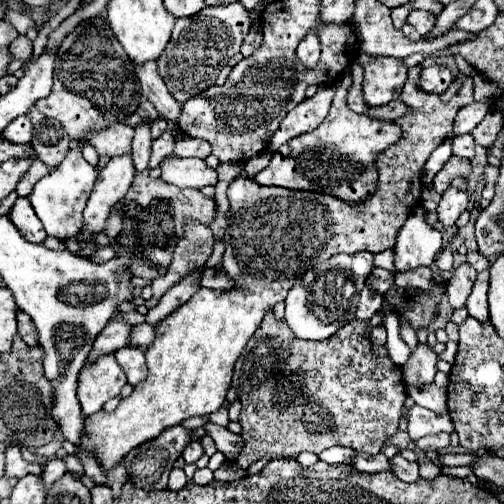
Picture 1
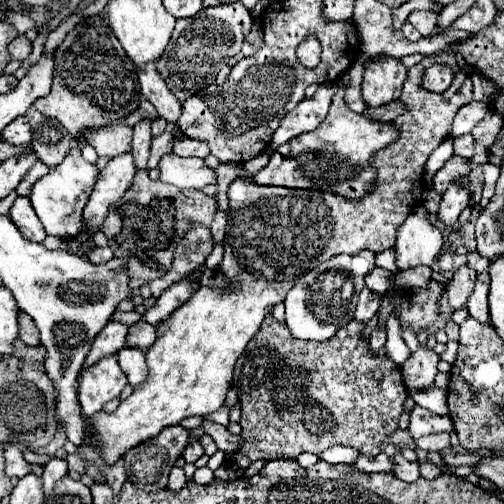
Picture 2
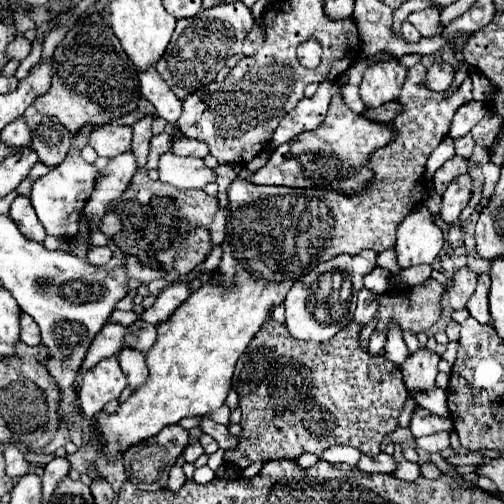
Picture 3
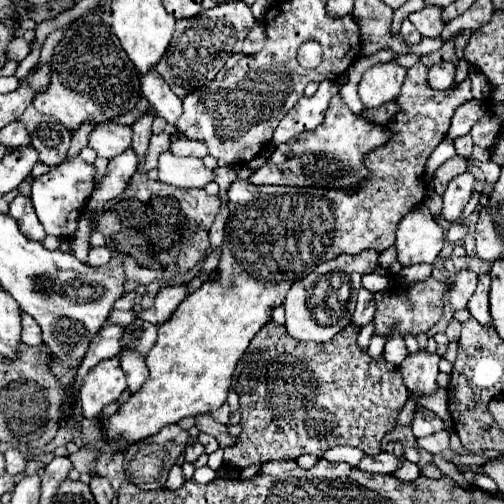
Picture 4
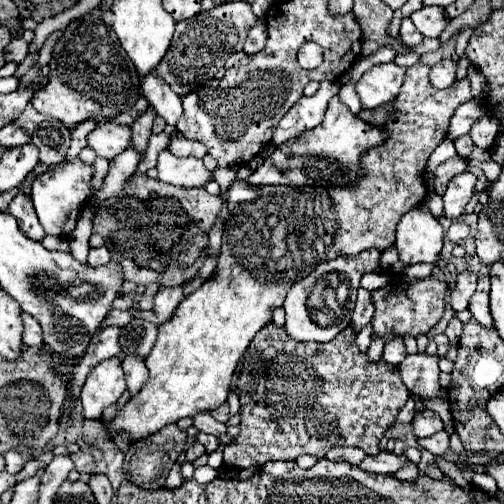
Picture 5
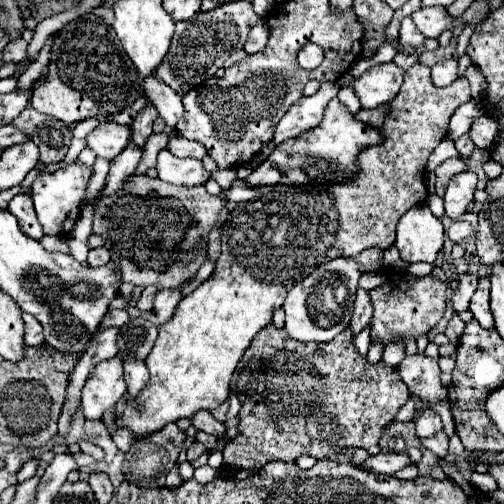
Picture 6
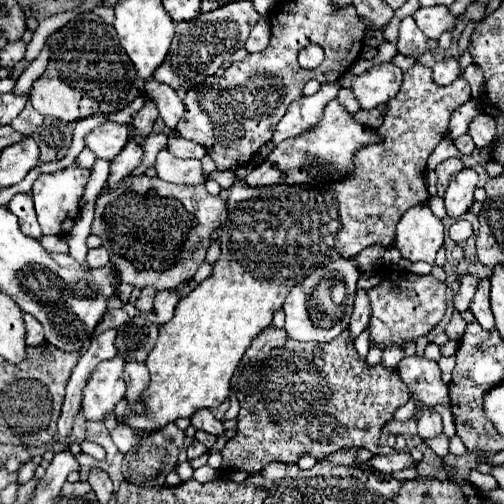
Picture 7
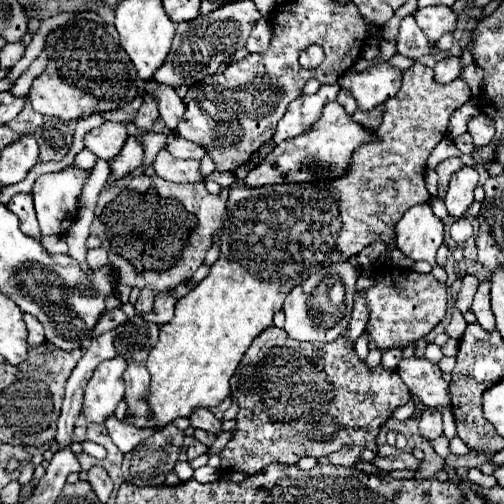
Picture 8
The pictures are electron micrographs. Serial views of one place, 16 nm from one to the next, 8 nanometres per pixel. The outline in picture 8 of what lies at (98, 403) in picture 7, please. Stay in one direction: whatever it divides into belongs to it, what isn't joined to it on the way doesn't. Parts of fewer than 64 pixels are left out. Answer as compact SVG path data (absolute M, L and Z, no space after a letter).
M122 356L98 364L92 378L88 380L88 386L84 388L82 414L88 422L104 422L124 398L124 368L126 360Z

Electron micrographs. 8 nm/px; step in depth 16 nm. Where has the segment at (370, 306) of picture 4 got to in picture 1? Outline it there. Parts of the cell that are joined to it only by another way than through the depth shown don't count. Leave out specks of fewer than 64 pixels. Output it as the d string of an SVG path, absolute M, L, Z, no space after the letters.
M366 284L366 288L360 292L360 304L358 304L358 310L356 310L356 318L370 320L380 310L382 300L384 300L384 296L378 294L374 288L370 288Z

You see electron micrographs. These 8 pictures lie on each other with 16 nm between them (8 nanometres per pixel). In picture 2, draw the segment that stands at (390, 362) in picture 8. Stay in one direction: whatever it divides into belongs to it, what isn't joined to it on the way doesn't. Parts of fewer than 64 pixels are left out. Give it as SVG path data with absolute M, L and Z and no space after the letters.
M388 316L386 320L386 330L388 330L388 342L386 342L386 354L390 356L392 362L396 362L398 366L402 366L404 360L408 360L410 350L404 344L402 336L400 336L400 322L396 320L396 316Z

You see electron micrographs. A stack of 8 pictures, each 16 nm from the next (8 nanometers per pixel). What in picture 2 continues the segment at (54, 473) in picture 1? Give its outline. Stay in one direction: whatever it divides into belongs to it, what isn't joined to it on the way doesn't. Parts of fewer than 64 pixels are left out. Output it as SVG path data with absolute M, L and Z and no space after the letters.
M52 458L52 460L44 466L42 480L44 480L44 492L46 492L46 496L52 492L56 480L60 480L66 472L68 472L68 466L66 466L66 460L62 460L62 458Z

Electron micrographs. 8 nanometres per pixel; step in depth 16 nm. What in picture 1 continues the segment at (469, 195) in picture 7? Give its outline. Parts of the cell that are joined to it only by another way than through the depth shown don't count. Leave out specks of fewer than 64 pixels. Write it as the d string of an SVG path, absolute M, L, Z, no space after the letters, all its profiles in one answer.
M448 188L444 194L442 194L442 200L438 204L438 220L442 222L442 226L454 226L458 216L468 208L468 192L466 190L456 190L456 188Z

